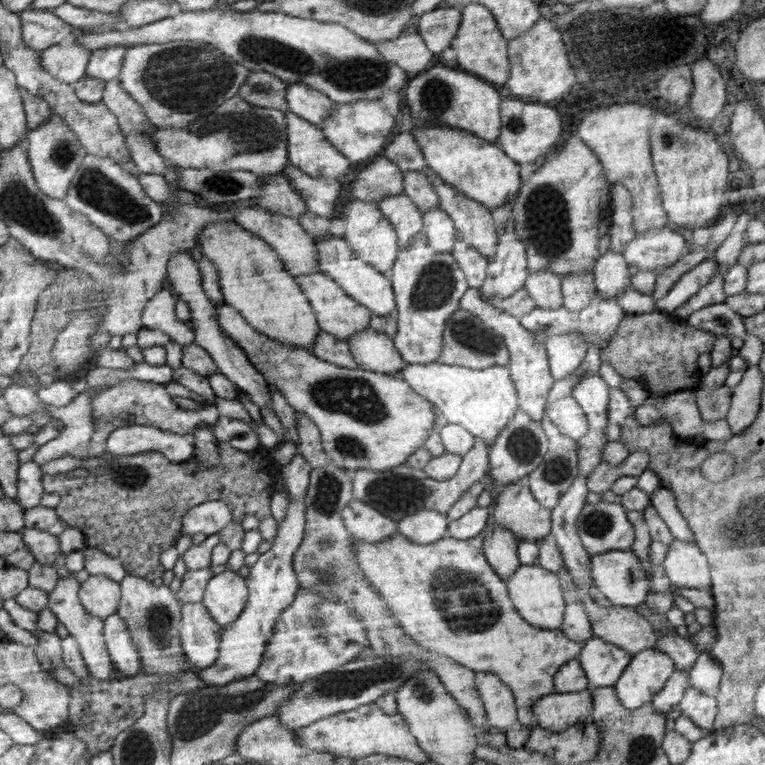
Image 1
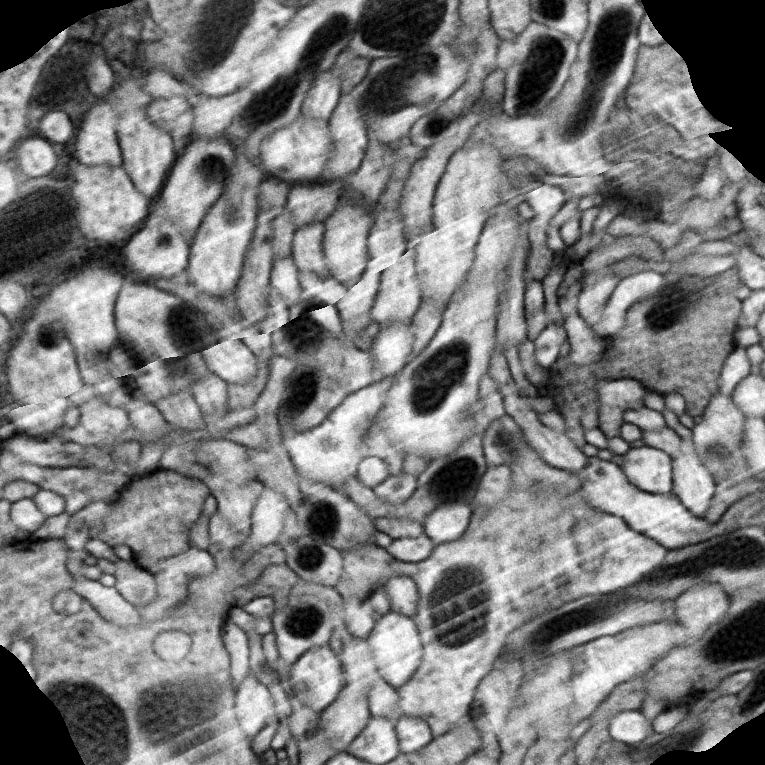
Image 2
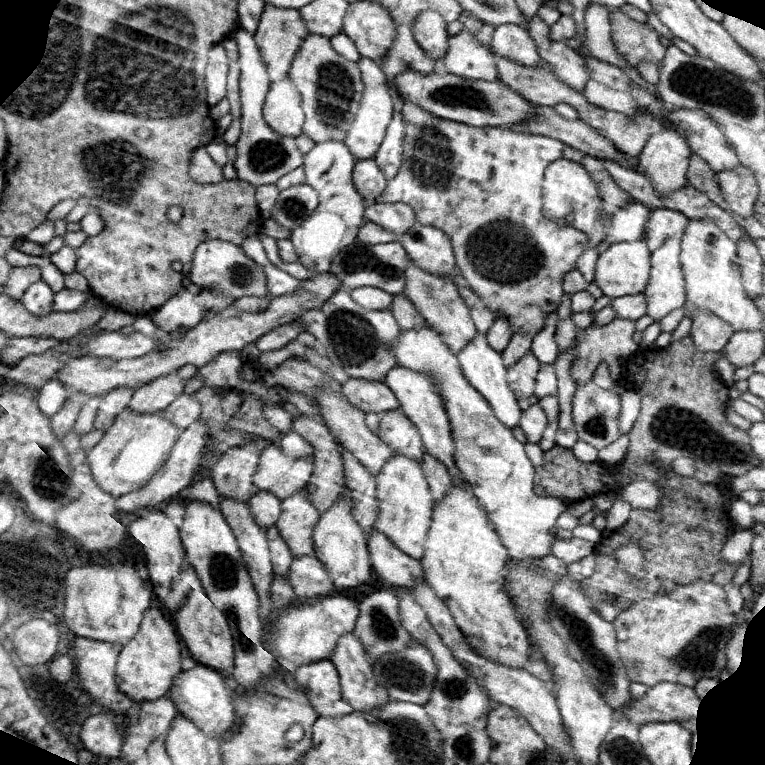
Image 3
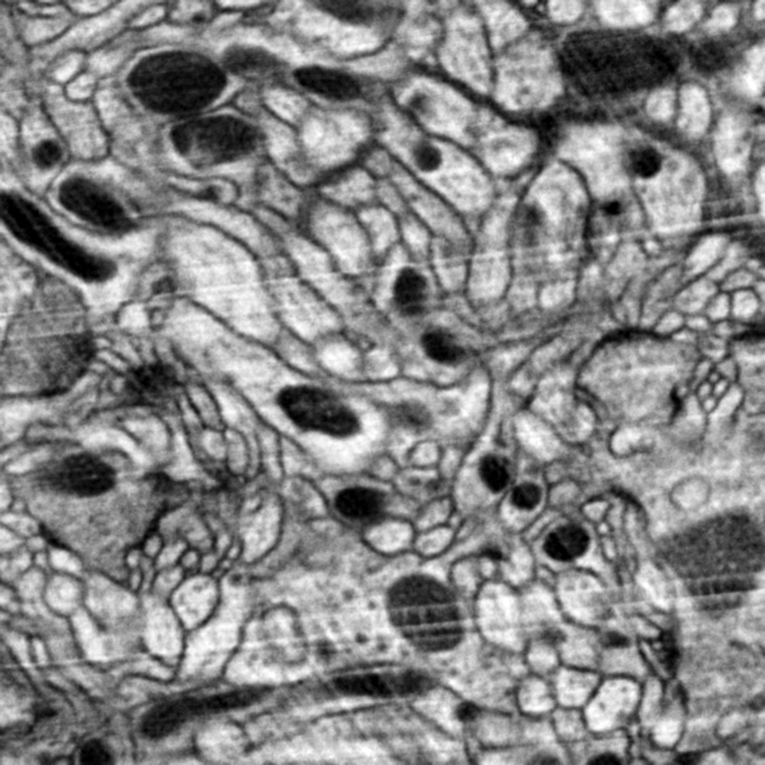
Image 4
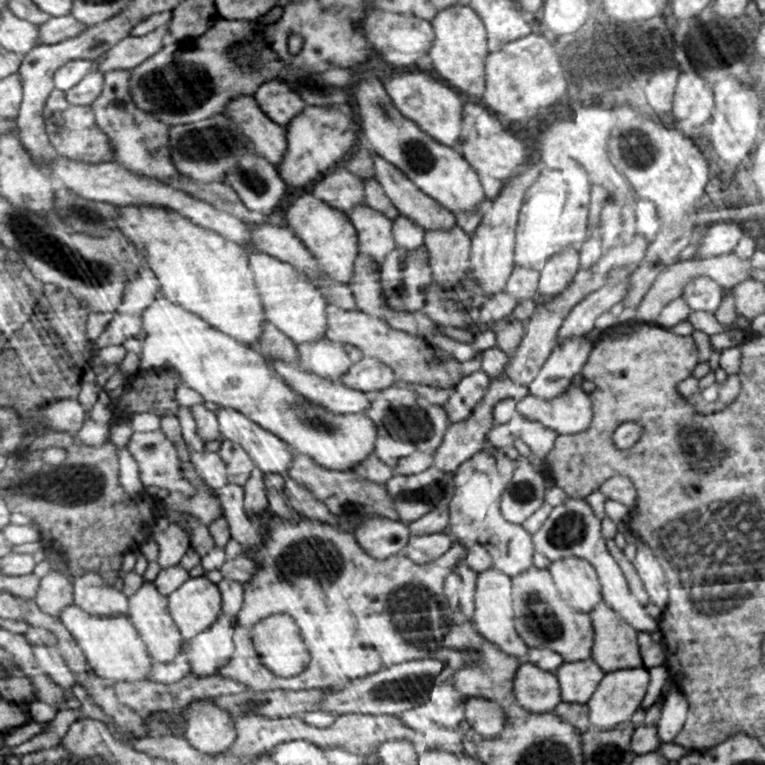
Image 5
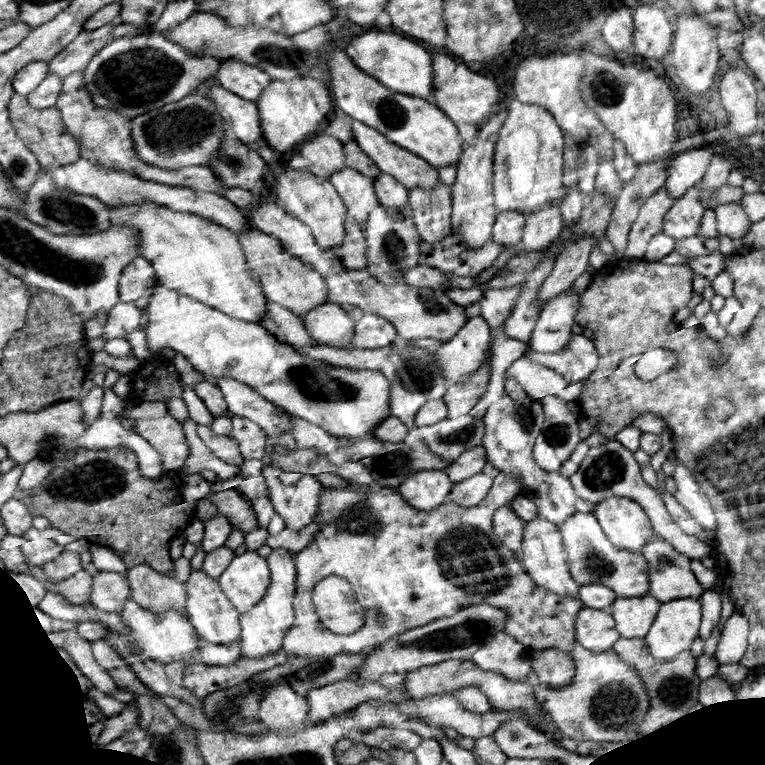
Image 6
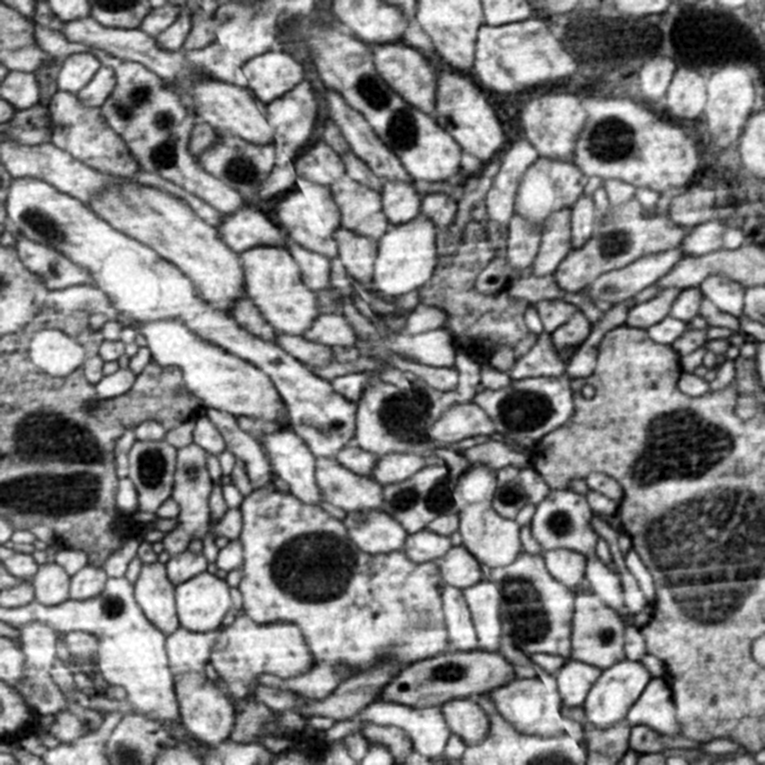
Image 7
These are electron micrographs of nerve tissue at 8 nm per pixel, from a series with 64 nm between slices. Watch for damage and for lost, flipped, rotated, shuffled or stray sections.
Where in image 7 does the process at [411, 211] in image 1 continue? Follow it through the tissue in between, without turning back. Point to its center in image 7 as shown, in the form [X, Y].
[362, 212]

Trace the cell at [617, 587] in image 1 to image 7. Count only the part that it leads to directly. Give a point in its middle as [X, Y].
[568, 567]

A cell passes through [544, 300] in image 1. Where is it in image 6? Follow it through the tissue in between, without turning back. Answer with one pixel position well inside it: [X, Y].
[507, 233]

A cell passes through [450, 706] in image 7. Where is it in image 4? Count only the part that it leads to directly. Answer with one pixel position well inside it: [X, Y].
[495, 730]

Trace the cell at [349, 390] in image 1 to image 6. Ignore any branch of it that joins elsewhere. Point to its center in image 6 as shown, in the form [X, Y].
[346, 403]

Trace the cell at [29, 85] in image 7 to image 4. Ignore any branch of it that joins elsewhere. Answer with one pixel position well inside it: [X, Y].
[14, 96]

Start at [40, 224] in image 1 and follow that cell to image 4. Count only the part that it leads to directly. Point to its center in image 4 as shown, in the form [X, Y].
[104, 269]

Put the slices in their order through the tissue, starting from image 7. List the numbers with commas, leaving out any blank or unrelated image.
7, 3, 5, 6, 4, 2, 1

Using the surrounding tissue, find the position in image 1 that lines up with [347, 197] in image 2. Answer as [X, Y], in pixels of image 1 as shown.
[338, 194]

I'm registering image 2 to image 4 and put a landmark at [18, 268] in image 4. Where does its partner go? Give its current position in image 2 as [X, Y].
[637, 86]

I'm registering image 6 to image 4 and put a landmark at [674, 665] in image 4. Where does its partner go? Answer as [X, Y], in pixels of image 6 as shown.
[728, 580]

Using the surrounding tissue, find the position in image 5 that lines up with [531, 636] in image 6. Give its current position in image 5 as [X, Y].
[473, 686]

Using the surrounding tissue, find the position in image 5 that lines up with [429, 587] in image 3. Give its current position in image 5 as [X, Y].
[223, 232]

